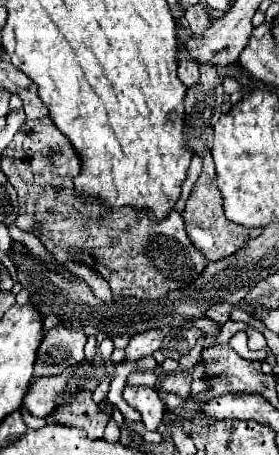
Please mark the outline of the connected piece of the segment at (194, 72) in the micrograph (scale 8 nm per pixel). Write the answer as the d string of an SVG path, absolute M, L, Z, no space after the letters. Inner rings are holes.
M179 51L179 79L185 87L193 87L199 81L199 67L193 65L191 61L187 61L187 53Z

